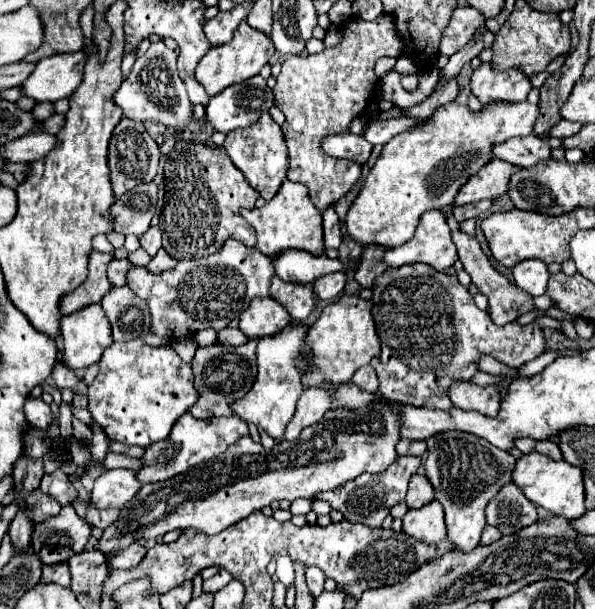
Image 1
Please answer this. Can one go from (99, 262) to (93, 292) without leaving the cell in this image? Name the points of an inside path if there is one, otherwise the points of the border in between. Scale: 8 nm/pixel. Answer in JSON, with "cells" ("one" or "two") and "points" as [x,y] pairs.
{"cells":"one","points":[[95,277]]}

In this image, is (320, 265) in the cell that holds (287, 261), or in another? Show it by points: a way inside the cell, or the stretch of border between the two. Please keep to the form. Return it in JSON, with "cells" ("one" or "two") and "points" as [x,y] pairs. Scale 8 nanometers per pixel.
{"cells":"one","points":[[303,265]]}

